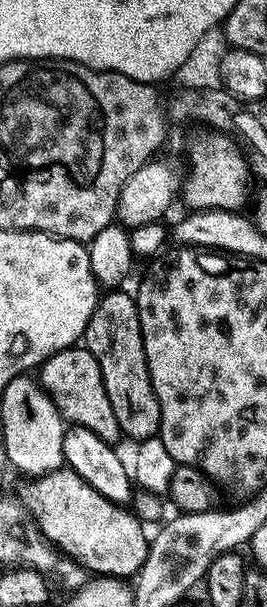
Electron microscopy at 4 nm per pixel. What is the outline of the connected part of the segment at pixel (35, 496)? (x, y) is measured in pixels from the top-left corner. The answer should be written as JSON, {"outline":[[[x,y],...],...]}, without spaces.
{"outline":[[[61,467],[55,472],[51,472],[46,477],[34,479],[27,488],[25,503],[31,509],[39,528],[51,544],[55,545],[64,556],[75,561],[80,568],[91,574],[99,576],[113,576],[116,578],[134,577],[139,568],[145,562],[149,536],[143,533],[144,525],[140,523],[138,517],[131,510],[122,504],[115,504],[109,498],[97,494],[85,478],[81,478],[73,469]]]}

